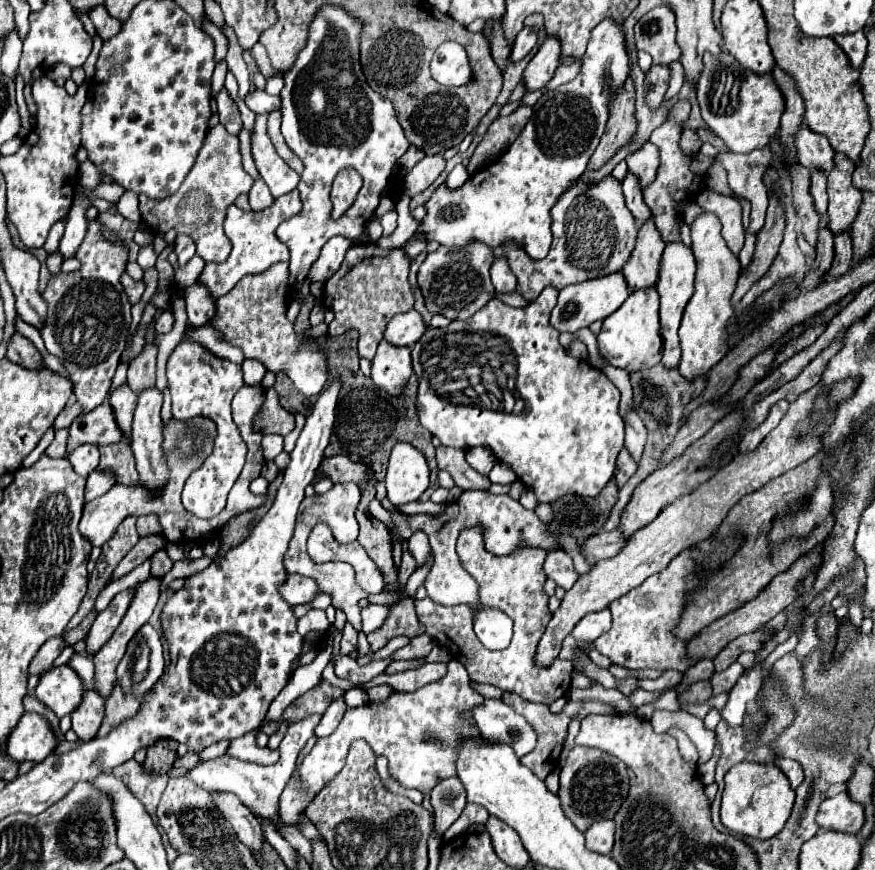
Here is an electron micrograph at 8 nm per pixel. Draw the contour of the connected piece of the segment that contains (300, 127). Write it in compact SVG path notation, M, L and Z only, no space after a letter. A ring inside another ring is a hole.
M322 3L308 27L306 47L298 53L292 69L284 73L284 89L280 93L282 135L286 145L304 163L298 185L304 209L276 229L278 239L290 247L290 285L306 279L312 263L330 237L344 235L354 241L358 239L364 223L374 215L380 191L386 187L392 167L410 147L392 103L374 93L366 83L360 65L362 31L364 23L350 15L346 7ZM342 169L356 169L364 185L352 207L340 219L332 219L330 189L334 177Z

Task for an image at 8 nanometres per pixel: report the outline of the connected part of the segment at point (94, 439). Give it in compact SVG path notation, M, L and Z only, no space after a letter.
M110 403L98 405L98 409L92 409L90 413L78 415L70 425L70 437L68 437L68 451L82 445L82 443L96 443L96 445L108 445L126 439L122 429L116 423L114 409Z

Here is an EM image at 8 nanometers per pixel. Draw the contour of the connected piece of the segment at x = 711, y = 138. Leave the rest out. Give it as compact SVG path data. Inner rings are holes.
M698 127L698 129L694 129L694 131L696 131L696 135L700 137L702 143L710 143L710 145L714 145L720 153L728 153L728 151L730 151L730 149L726 147L726 143L724 143L724 141L710 129L710 127Z

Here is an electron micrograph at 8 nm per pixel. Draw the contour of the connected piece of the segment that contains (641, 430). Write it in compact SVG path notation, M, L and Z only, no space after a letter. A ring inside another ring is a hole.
M630 409L624 415L624 425L626 425L626 449L630 451L630 455L638 463L644 443L646 443L646 427L634 409Z

